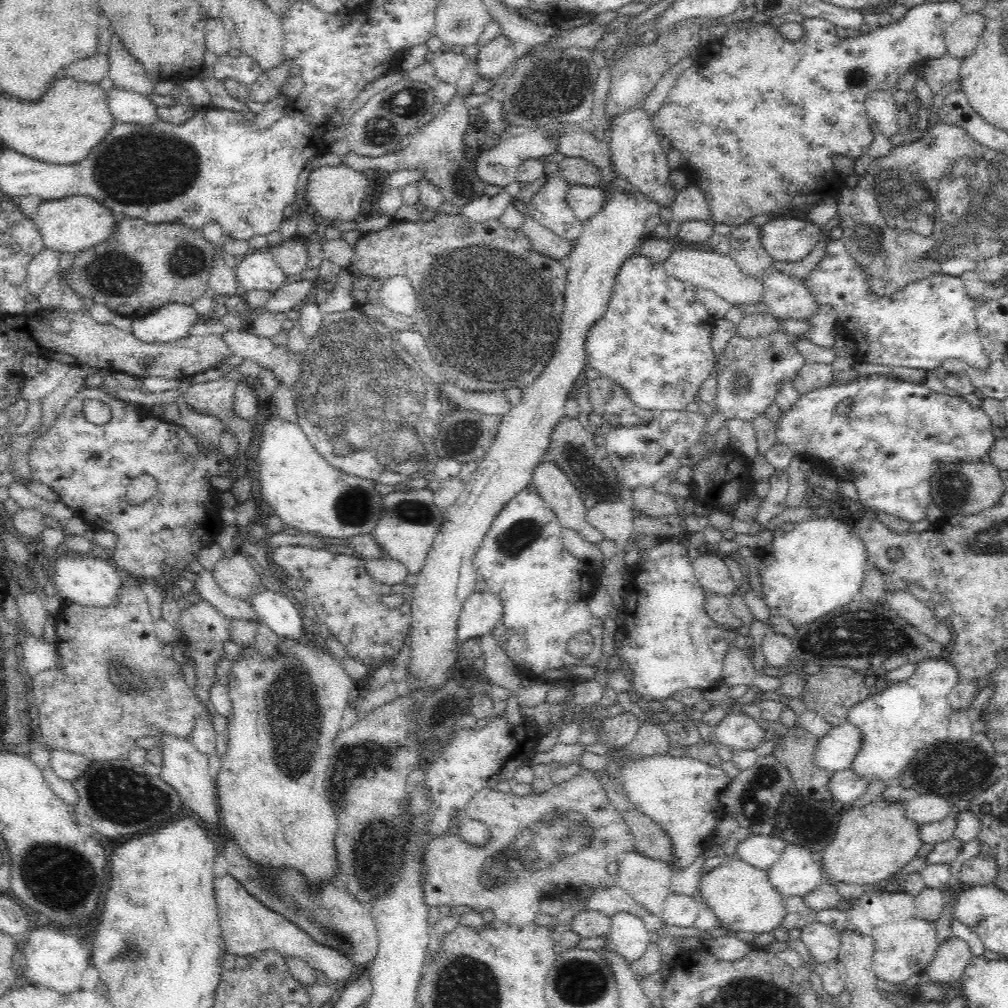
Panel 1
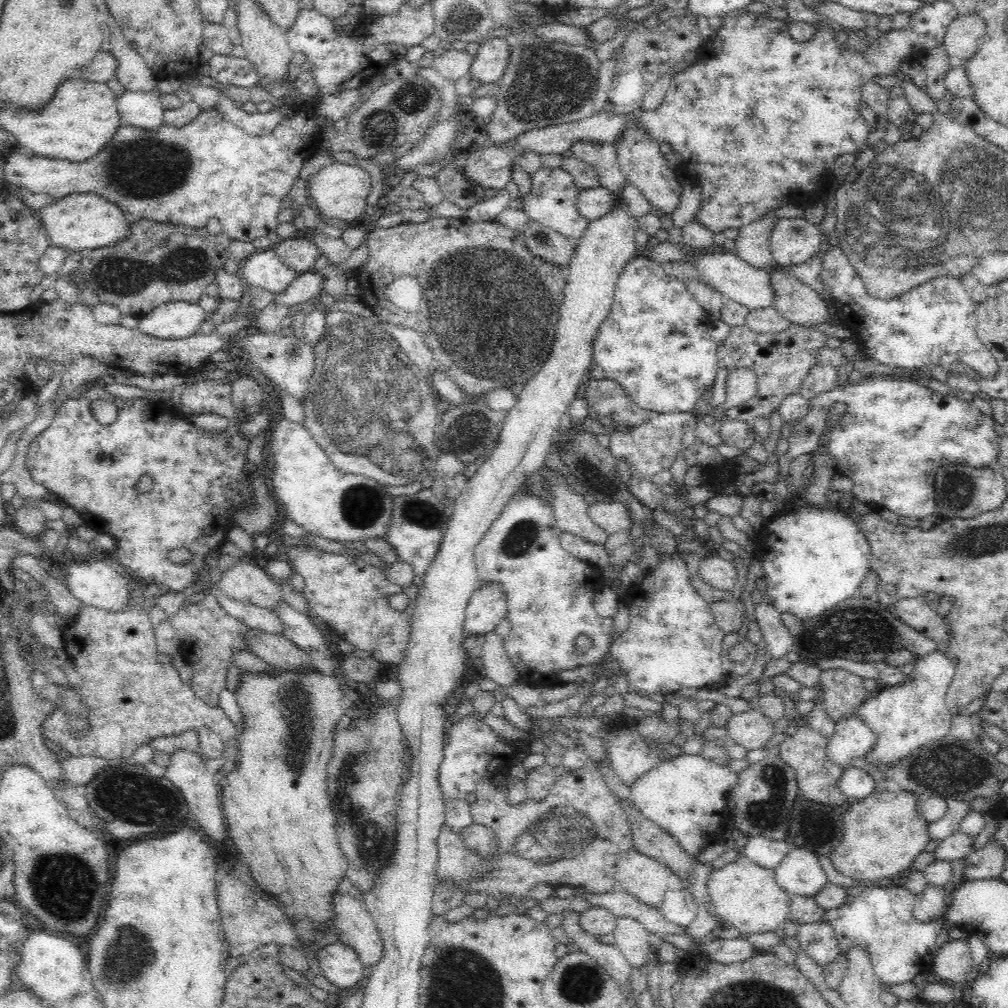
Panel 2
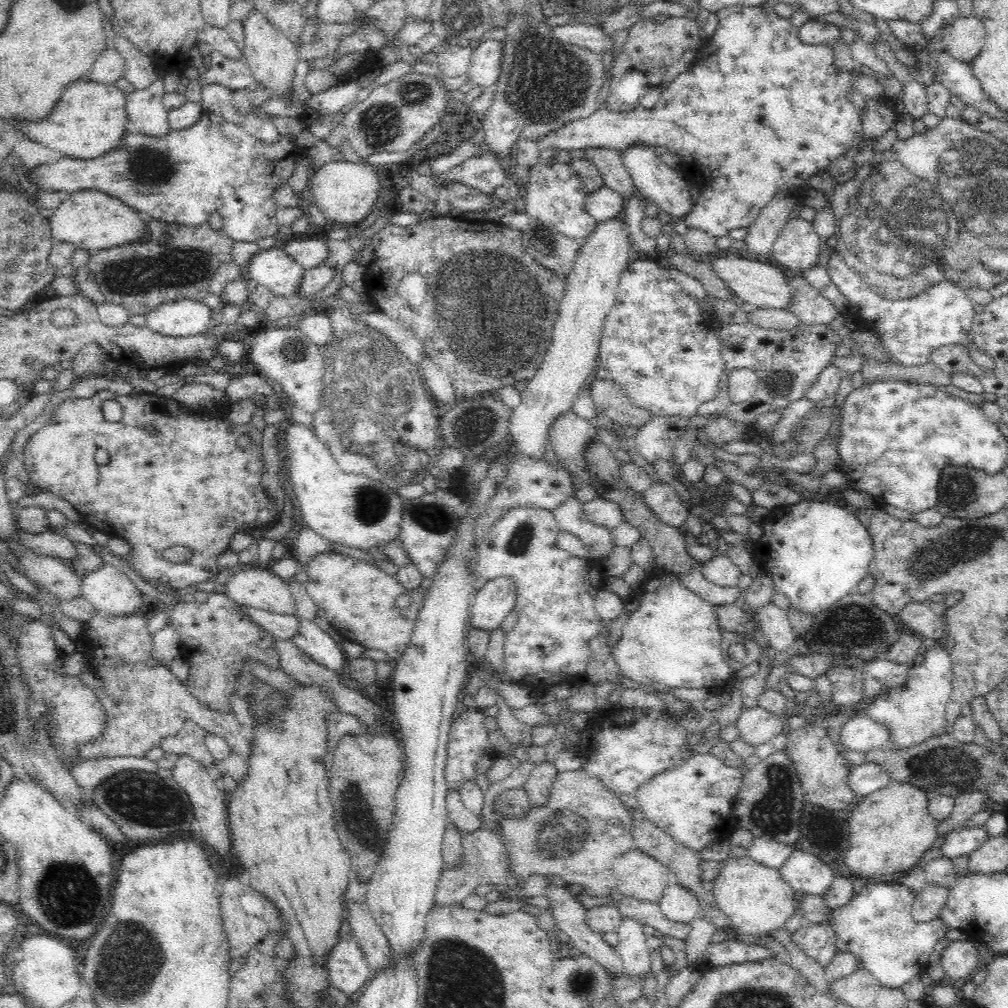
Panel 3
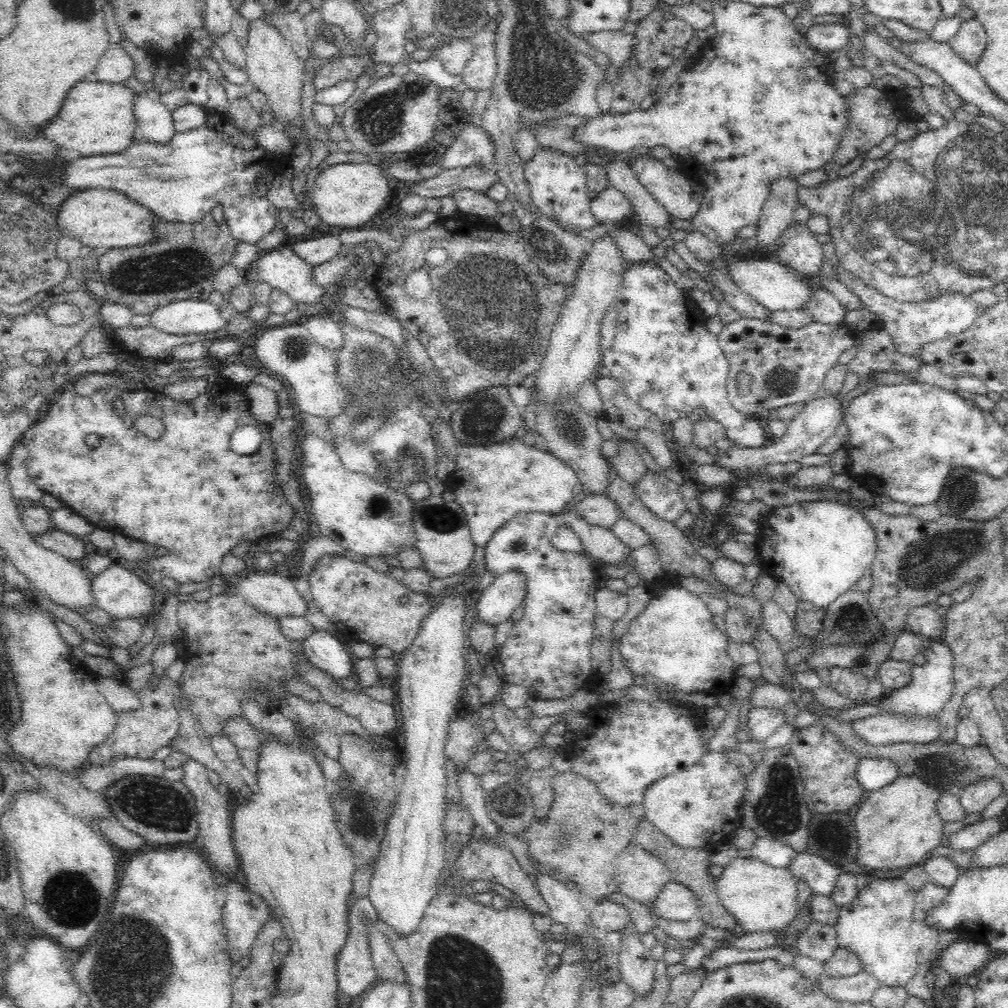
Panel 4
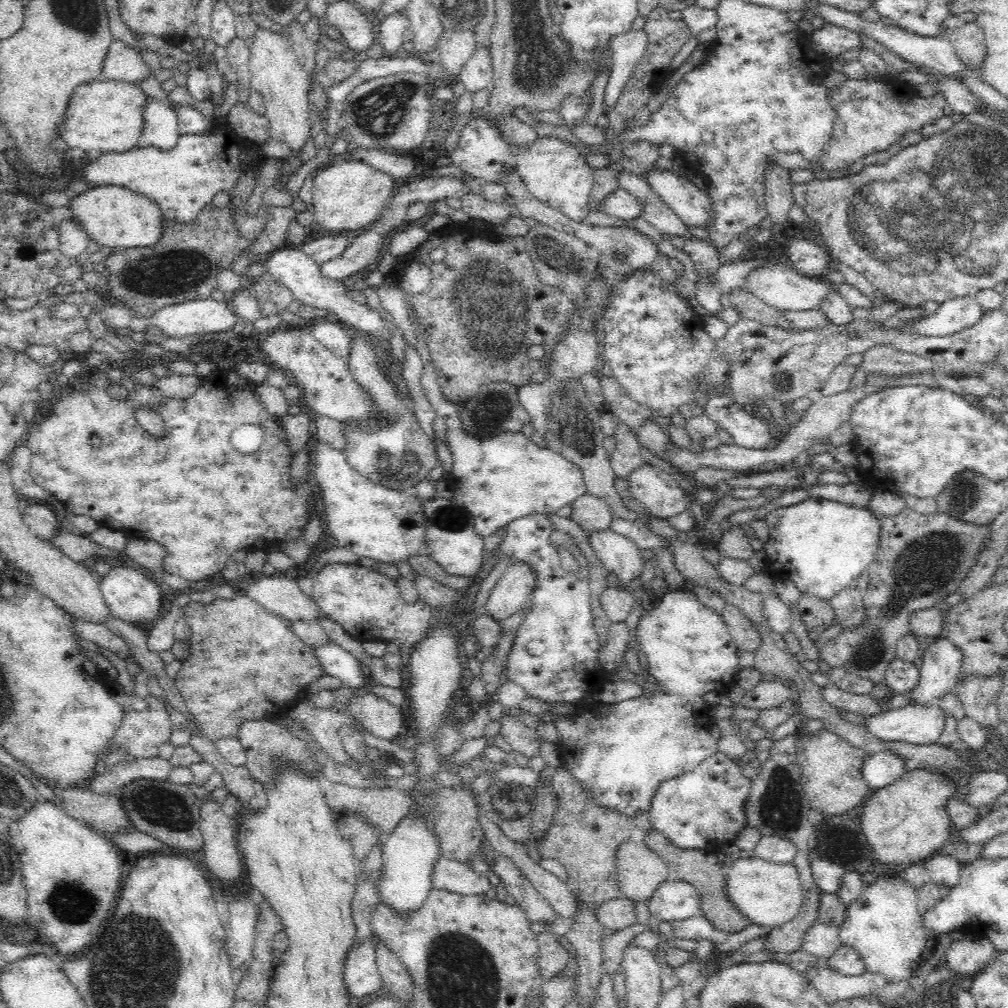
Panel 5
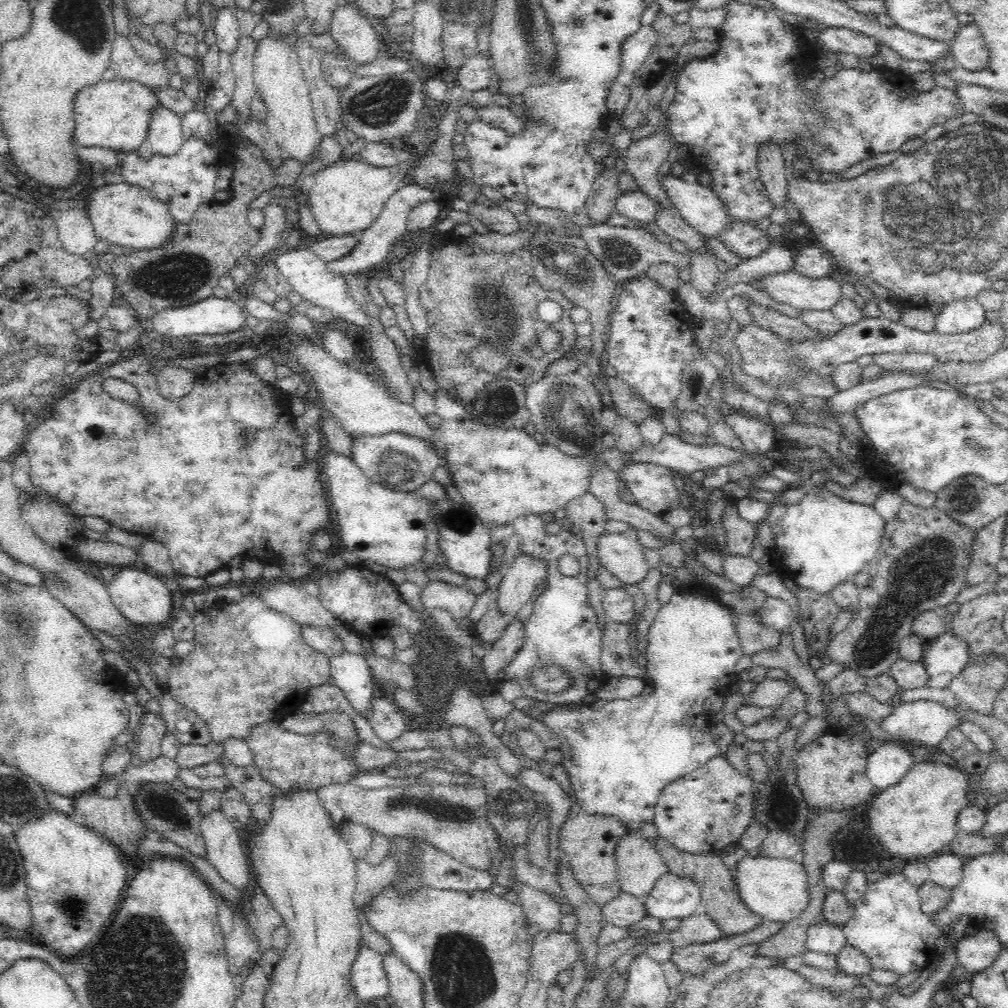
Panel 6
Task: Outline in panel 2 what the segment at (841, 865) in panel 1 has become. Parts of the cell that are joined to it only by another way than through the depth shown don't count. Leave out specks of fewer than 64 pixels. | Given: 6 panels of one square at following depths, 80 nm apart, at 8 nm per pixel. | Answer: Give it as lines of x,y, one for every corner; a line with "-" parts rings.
883,791
852,801
844,814
844,832
840,844
829,854
832,866
844,876
862,885
884,883
910,870
912,862
928,843
928,821
916,813
917,795
910,791

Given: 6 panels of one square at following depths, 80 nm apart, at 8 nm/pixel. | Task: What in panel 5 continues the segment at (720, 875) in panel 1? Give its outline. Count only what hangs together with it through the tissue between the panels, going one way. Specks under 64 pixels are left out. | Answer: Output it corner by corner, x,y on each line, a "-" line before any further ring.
758,857
737,858
725,867
724,893
730,903
750,921
770,929
790,922
800,912
804,898
794,863
774,864

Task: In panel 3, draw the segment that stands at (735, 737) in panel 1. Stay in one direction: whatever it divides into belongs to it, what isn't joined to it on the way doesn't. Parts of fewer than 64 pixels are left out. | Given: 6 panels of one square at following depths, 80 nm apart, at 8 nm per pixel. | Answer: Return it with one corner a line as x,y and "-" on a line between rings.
759,707
744,708
734,721
734,726
737,729
738,740
754,748
771,743
774,736
786,730
785,718

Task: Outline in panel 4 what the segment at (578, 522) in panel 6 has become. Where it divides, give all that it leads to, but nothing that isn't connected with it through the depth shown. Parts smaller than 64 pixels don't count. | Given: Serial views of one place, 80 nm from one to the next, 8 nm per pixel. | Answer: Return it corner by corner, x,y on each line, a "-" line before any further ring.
588,495
574,506
586,522
611,529
621,517
617,504
605,495

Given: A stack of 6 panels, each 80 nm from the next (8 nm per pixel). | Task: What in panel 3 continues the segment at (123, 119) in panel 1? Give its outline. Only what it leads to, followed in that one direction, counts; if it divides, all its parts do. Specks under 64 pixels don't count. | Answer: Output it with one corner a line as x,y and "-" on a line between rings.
161,77
146,90
126,93
127,124
125,131
144,133
148,136
164,136
167,131
170,131
168,112
162,102
164,94

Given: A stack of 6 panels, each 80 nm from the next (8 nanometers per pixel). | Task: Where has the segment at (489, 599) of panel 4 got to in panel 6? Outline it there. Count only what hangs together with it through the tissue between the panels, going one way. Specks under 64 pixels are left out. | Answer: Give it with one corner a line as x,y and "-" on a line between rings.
518,556
512,562
497,588
498,596
492,605
500,614
515,616
522,606
532,602
545,582
547,565
530,556

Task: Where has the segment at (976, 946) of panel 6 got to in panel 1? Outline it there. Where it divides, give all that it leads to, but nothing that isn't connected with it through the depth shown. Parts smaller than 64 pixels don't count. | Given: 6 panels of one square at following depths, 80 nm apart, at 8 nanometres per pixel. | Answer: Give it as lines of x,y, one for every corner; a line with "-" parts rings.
952,936
940,944
924,972
932,983
955,985
961,981
972,957
968,944
963,939

